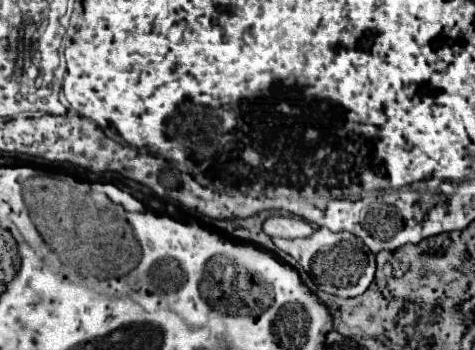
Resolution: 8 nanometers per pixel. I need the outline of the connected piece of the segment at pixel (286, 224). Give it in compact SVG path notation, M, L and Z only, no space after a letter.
M271 216L263 222L263 232L269 238L287 238L287 240L295 240L295 238L307 238L311 236L313 228L311 224L307 224L301 218L291 218L291 216Z

